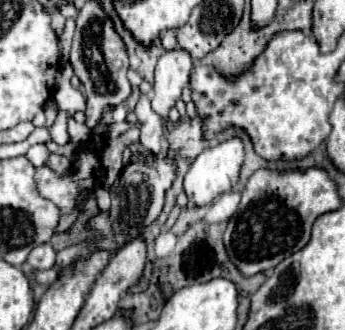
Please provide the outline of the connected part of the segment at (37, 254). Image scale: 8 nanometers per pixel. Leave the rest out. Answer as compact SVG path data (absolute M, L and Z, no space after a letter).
M38 244L32 248L30 256L28 256L28 264L36 270L48 270L54 266L54 260L56 260L56 252L50 244Z

